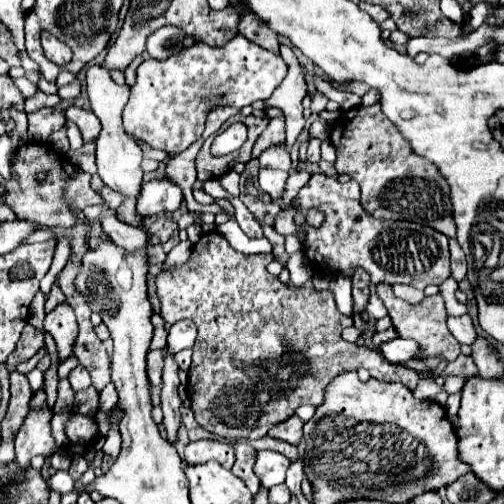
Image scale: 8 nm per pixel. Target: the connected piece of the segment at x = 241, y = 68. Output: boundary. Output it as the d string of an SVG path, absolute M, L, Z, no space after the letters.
M242 35L230 39L224 47L194 43L172 55L172 59L148 59L138 67L136 85L130 89L130 101L122 111L124 129L154 149L182 153L202 137L206 115L212 109L228 103L242 109L254 101L268 99L286 77L286 69L280 55Z

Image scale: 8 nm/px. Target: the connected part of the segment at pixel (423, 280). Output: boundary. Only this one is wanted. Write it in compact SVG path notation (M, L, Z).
M322 173L312 175L312 179L300 189L292 207L282 209L276 217L274 225L278 233L296 235L296 205L300 205L304 213L316 207L326 215L322 227L314 229L306 225L306 255L312 261L314 269L330 275L346 273L348 277L352 277L356 267L364 267L372 275L372 297L366 313L376 319L386 315L382 313L382 301L374 293L378 283L408 283L416 289L426 289L428 285L440 285L450 277L448 237L426 225L386 221L368 215L368 211L364 211L364 207L360 205L360 187L354 179L340 183L336 177L326 177Z

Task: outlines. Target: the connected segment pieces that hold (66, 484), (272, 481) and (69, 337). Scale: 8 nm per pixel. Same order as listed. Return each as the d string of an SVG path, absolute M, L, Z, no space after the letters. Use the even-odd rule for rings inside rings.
M58 471L56 475L50 477L48 487L50 487L50 489L56 489L56 491L62 495L62 493L72 491L72 489L74 489L74 483L76 483L76 481L70 477L68 471Z
M258 451L256 463L254 463L254 473L260 479L260 483L270 489L274 485L284 483L286 469L290 465L290 459L276 451Z
M68 303L58 305L52 313L46 315L44 319L44 331L52 335L58 351L58 363L66 361L72 355L72 343L76 341L76 317L74 311Z

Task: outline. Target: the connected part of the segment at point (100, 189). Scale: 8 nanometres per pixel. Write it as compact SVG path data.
M94 175L94 177L92 177L92 189L94 189L96 193L100 193L100 195L102 195L104 205L106 205L110 211L116 211L116 209L120 207L120 203L122 203L122 195L118 195L116 191L108 189L106 185L102 185L102 181L100 181L100 177L98 177L98 175Z

